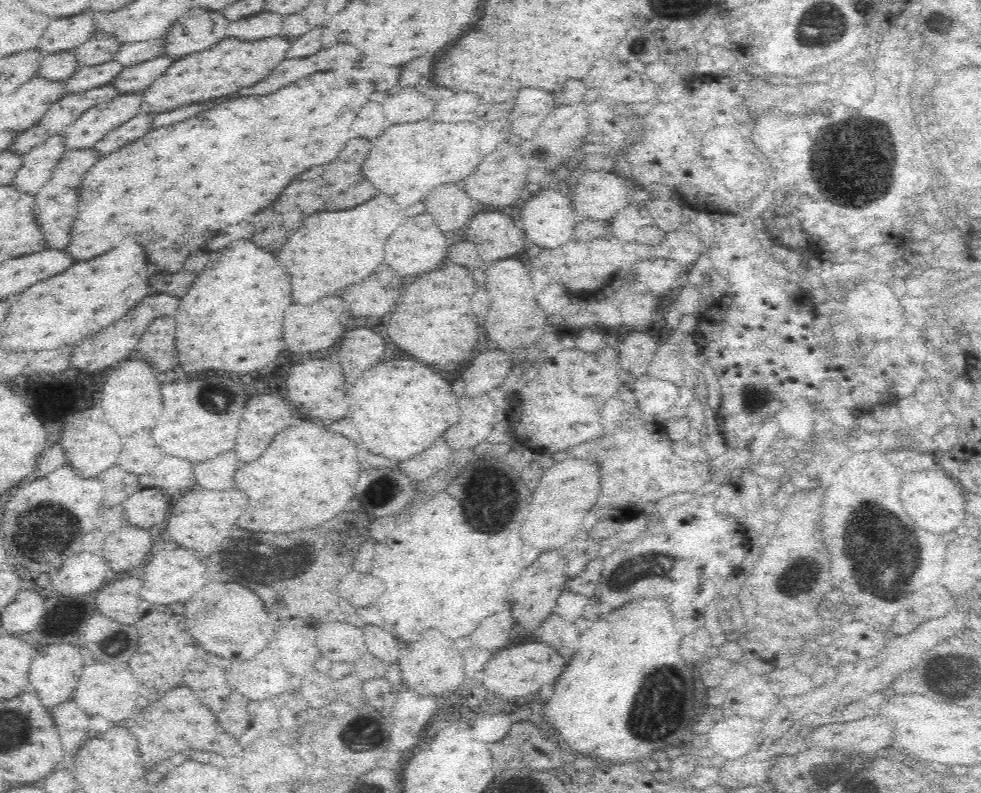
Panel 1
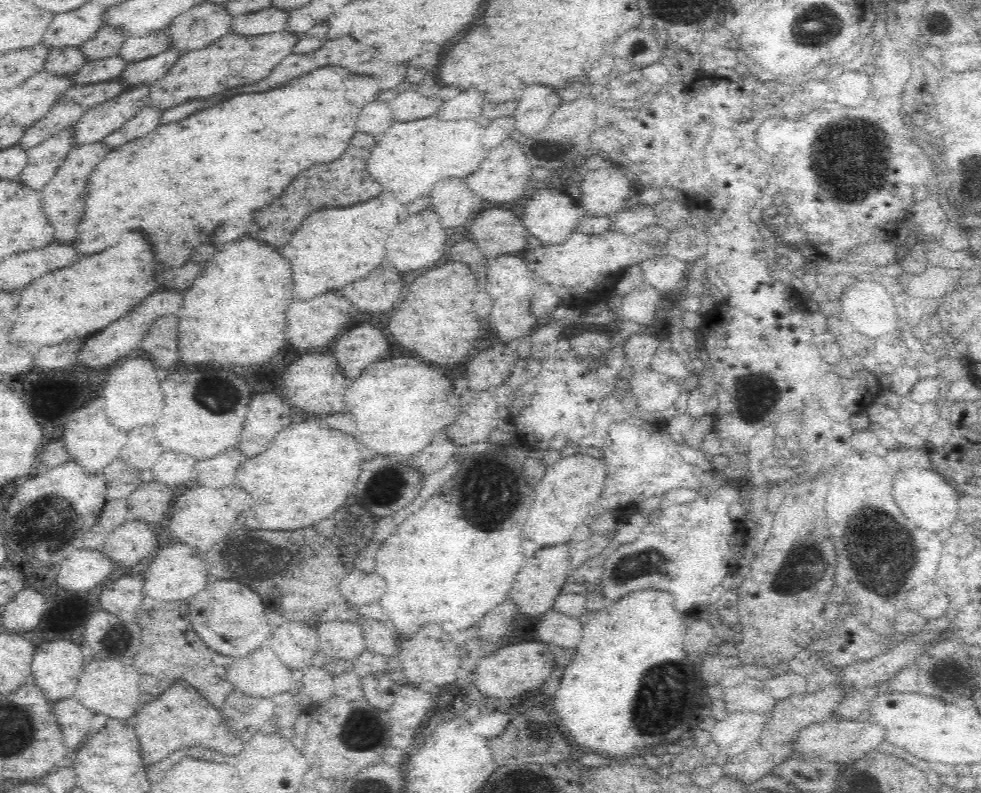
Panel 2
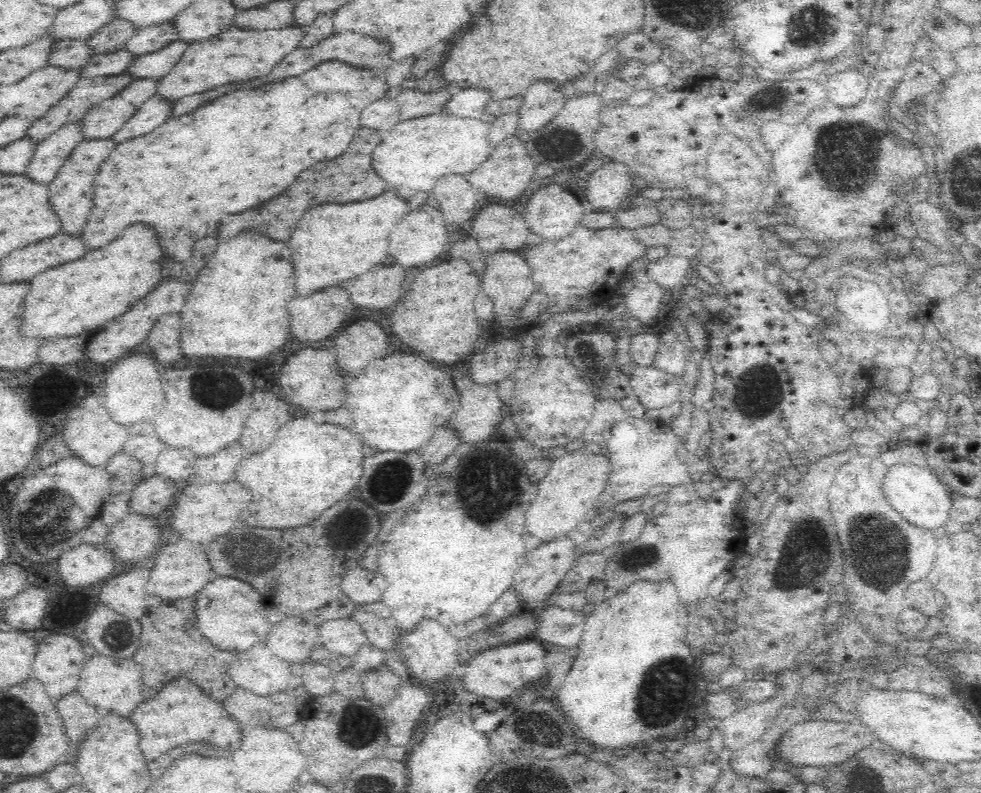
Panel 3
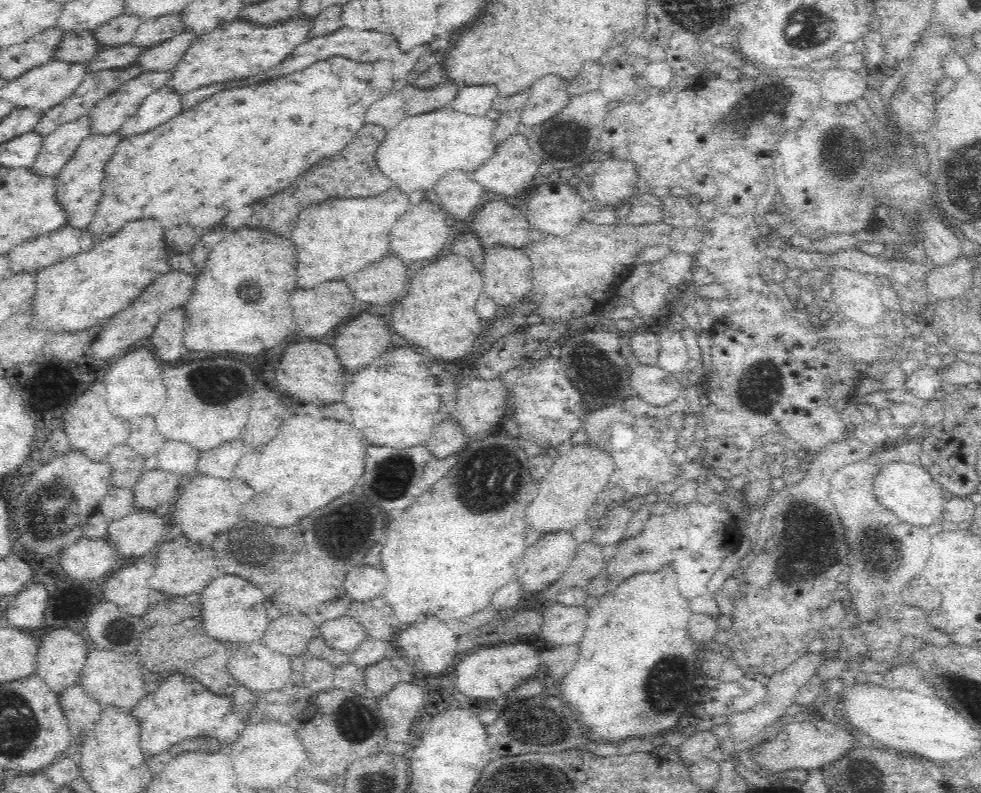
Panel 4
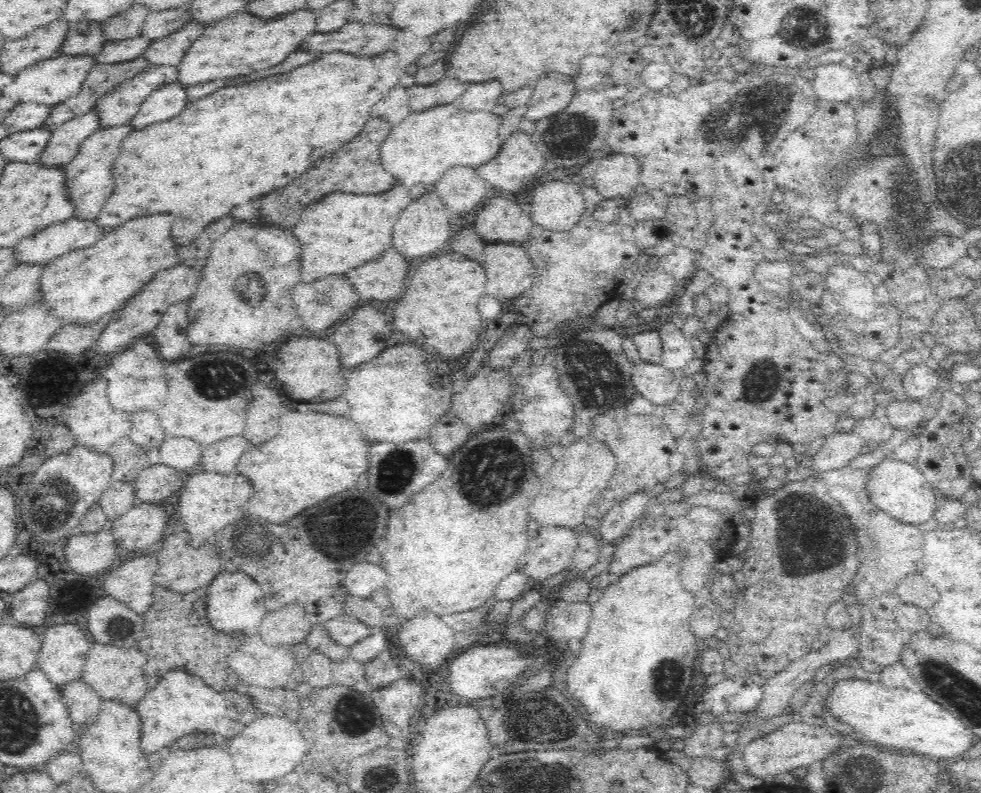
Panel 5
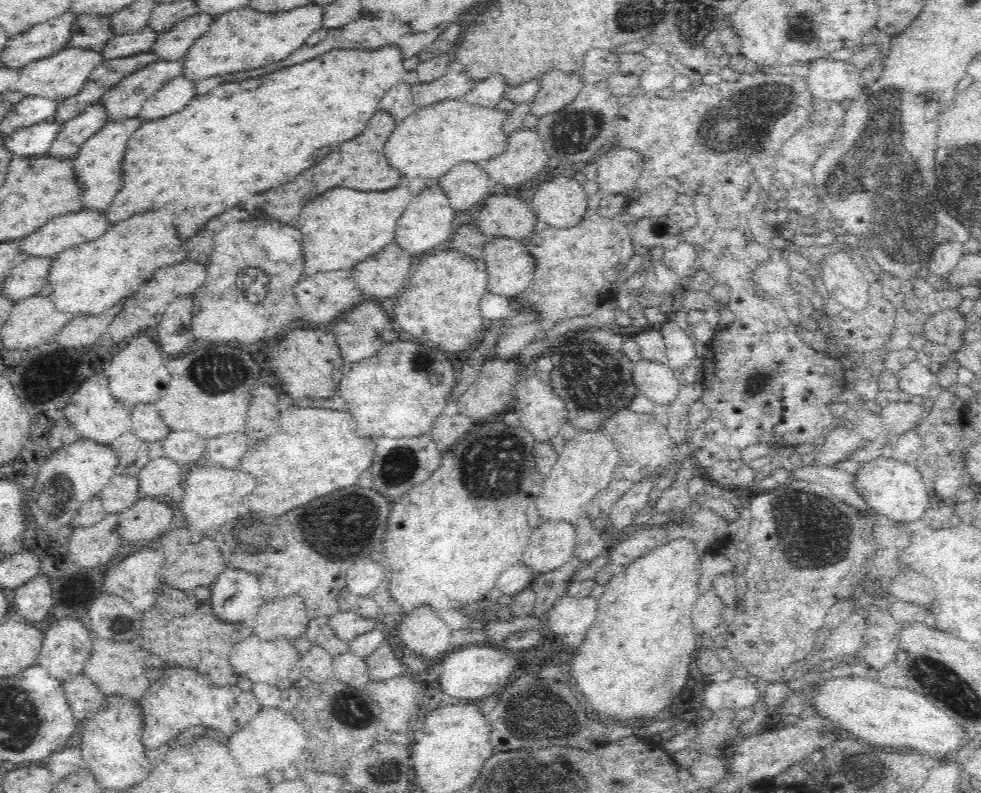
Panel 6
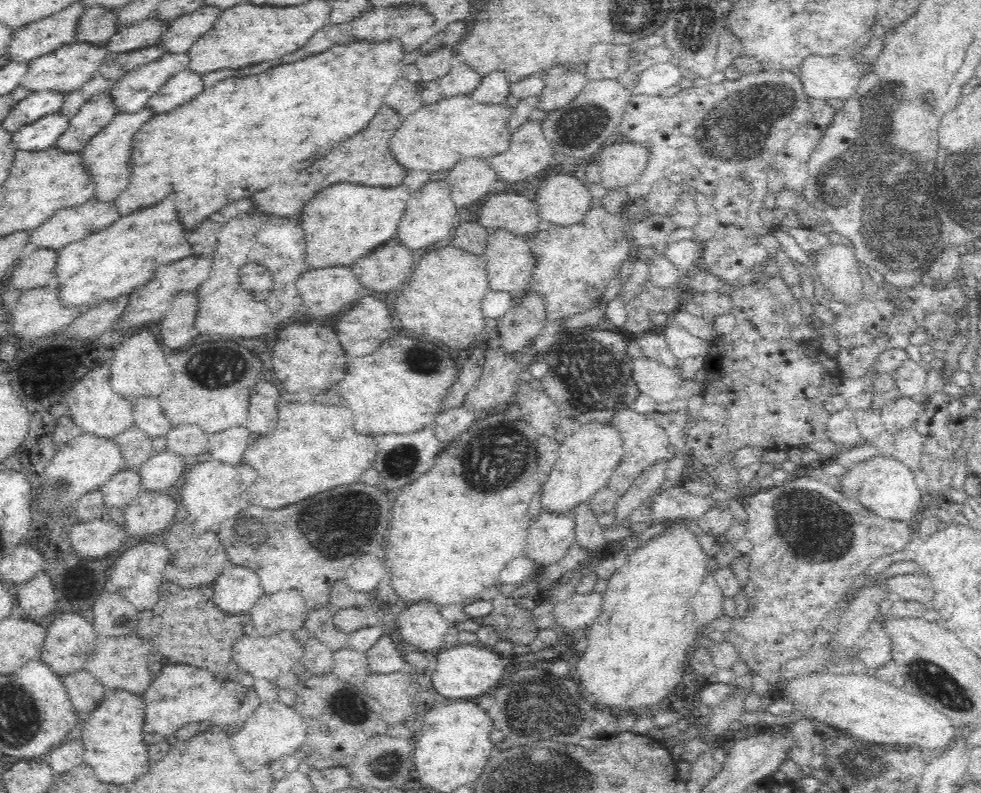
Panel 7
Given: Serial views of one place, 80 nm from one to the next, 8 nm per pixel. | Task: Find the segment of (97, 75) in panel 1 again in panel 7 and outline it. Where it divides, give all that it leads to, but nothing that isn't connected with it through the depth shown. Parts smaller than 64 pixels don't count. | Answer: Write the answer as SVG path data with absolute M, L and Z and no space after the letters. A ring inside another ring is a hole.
M152 17L145 19L142 23L126 26L126 28L119 29L108 41L106 50L110 54L124 54L124 52L132 52L138 48L157 46L167 26Z

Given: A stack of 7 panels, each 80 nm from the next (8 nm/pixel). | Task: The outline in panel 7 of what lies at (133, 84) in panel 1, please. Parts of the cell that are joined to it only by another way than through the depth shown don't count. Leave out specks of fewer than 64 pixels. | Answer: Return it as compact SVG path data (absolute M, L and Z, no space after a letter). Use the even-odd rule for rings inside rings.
M202 6L168 24L166 31L159 38L159 46L167 54L187 53L190 47L206 34L218 21L222 10L213 6Z

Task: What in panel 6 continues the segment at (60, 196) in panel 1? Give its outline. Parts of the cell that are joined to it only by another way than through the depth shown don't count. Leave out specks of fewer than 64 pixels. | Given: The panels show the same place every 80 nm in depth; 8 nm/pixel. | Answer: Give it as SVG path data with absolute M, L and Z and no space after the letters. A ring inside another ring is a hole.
M139 117L128 118L124 122L106 122L96 134L88 137L79 148L77 155L72 159L72 172L75 176L75 184L81 190L82 210L90 212L102 212L112 202L112 196L116 194L116 188L120 188L119 170L120 161L124 156L124 147L129 136L136 132L143 122Z

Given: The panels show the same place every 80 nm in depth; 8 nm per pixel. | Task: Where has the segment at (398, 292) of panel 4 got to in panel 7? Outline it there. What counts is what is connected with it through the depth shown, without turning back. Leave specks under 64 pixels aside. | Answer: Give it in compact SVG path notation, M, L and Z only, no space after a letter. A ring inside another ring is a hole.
M394 237L357 260L352 270L358 276L360 286L370 288L372 292L392 292L398 290L400 284L410 276L412 254L412 250Z

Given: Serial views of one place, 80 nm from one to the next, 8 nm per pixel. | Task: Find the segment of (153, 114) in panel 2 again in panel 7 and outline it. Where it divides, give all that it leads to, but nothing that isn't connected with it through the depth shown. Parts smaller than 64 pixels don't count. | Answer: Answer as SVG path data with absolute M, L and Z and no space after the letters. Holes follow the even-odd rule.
M182 70L167 80L167 84L155 95L150 97L147 108L153 115L166 114L190 102L202 93L204 83L202 76L188 70Z

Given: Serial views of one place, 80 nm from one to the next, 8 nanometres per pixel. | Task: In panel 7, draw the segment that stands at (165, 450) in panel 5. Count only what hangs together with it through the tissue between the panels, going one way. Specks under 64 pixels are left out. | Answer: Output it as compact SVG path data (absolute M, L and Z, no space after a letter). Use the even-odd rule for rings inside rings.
M187 424L173 428L166 436L166 450L182 458L182 463L186 464L186 456L198 456L208 448L209 438L206 438L206 433L202 433L200 428Z

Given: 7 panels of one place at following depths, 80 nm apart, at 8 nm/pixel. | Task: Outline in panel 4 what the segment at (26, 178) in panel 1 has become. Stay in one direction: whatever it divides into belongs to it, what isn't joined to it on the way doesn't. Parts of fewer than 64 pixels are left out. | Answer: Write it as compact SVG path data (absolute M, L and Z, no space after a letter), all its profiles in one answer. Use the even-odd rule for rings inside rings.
M88 115L56 127L52 134L42 139L35 163L30 168L33 174L43 178L56 178L88 135Z

